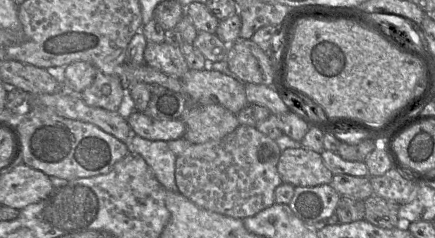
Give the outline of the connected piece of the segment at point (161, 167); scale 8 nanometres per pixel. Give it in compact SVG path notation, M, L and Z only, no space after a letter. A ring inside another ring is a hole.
M131 129L130 151L142 156L152 169L156 179L166 190L178 191L175 181L176 155L166 141L142 138Z

